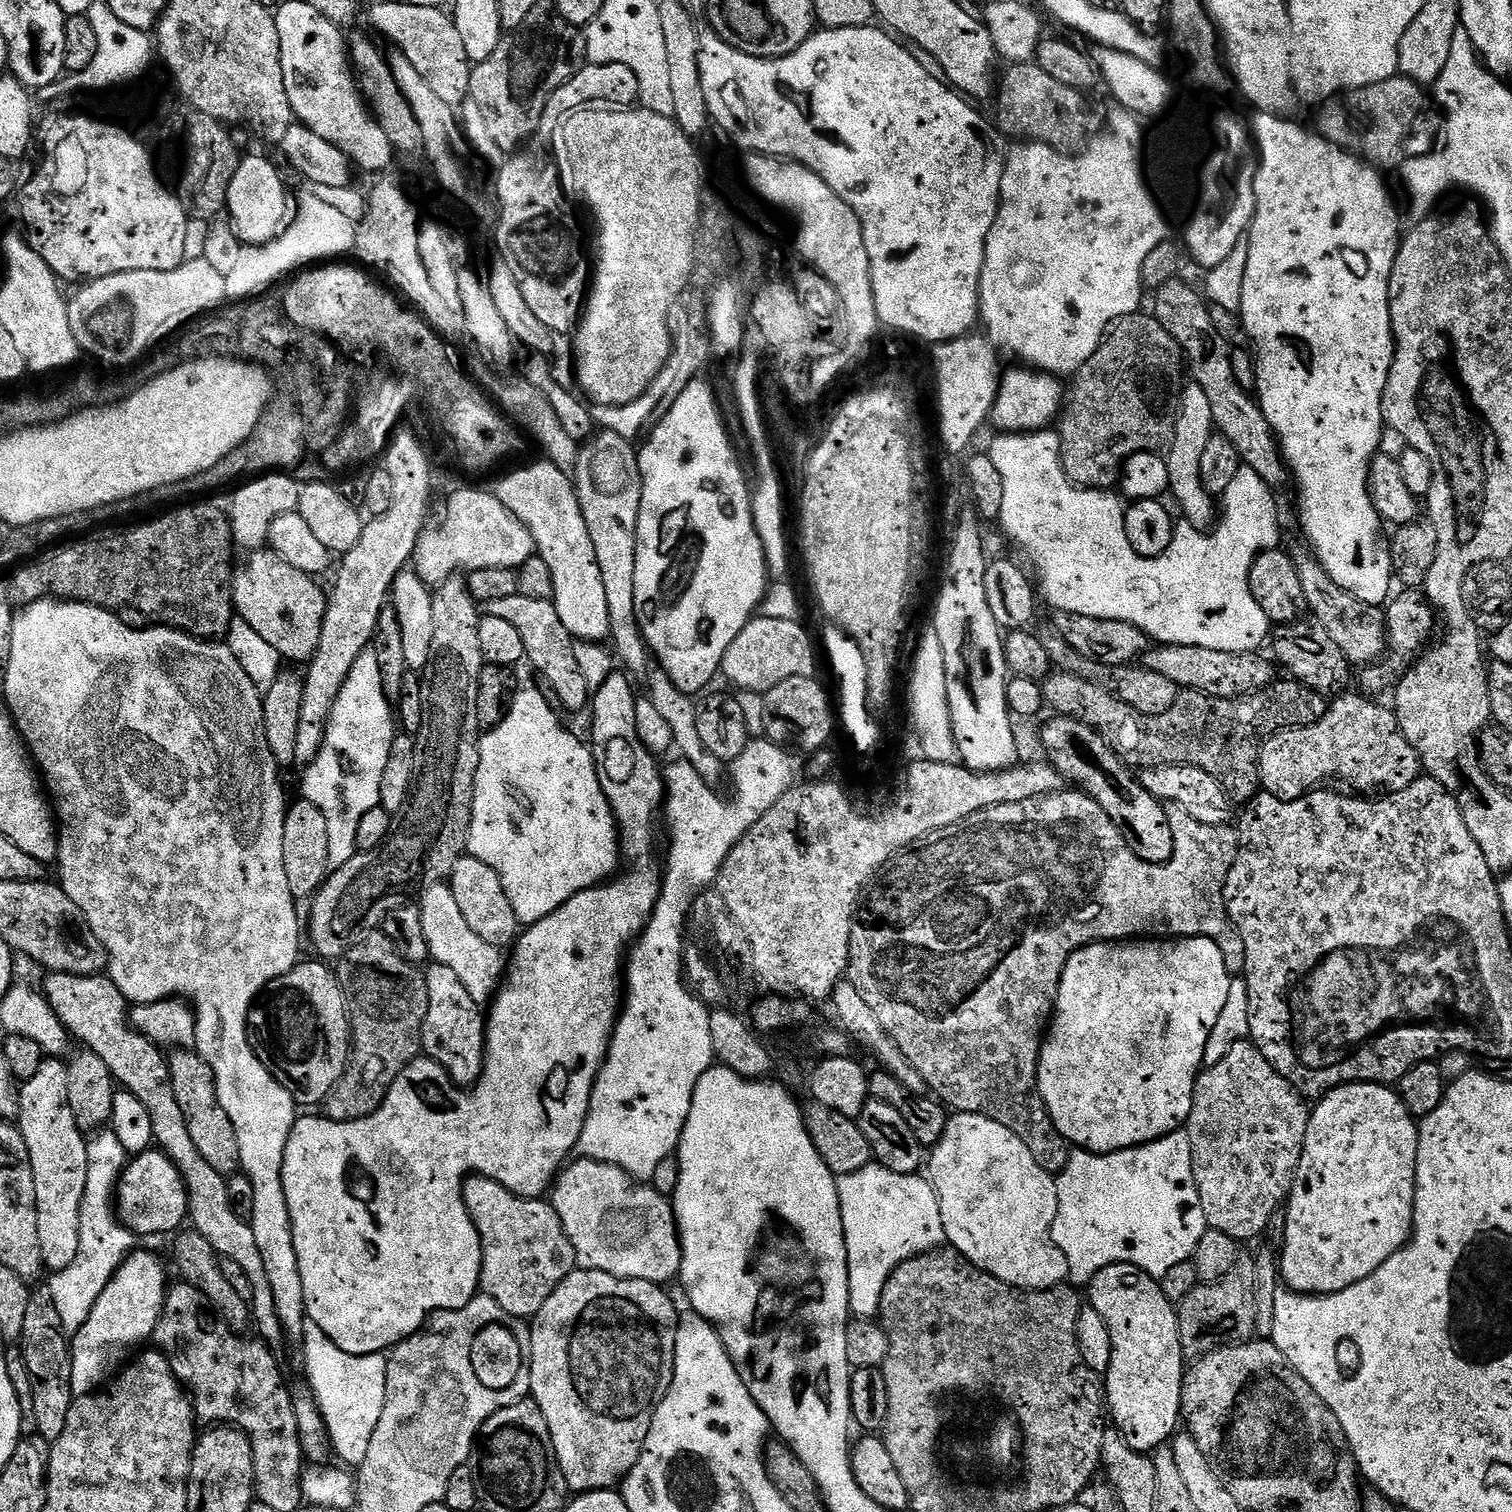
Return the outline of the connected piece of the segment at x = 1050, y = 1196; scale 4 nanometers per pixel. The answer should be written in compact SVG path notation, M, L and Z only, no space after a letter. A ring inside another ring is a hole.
M969 1112L953 1115L948 1121L942 1138L936 1143L935 1148L931 1149L930 1155L927 1157L926 1176L932 1185L932 1189L936 1191L938 1206L942 1210L942 1226L944 1227L945 1241L951 1247L958 1249L974 1266L978 1266L986 1274L990 1274L994 1278L998 1278L1015 1288L1031 1288L1033 1290L1054 1288L1057 1284L1063 1284L1068 1280L1066 1254L1062 1254L1062 1250L1058 1250L1058 1246L1052 1240L1054 1218L1058 1214L1056 1176L1053 1173L1042 1170L1042 1166L1038 1166L1038 1162L1034 1162L1034 1154L1028 1149L1026 1142L1022 1142L1022 1138L1018 1138L1018 1134L1006 1130L1006 1126L1002 1126L985 1116L970 1114Z

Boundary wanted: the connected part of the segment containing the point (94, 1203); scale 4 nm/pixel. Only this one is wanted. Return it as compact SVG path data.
M101 1130L88 1140L86 1190L82 1194L82 1210L78 1214L78 1254L74 1262L66 1266L66 1270L55 1273L50 1281L58 1315L62 1317L64 1331L69 1334L75 1334L86 1318L90 1318L90 1310L94 1310L98 1294L106 1290L124 1259L131 1256L137 1247L137 1237L125 1224L120 1223L114 1207L116 1183L120 1180L125 1163L126 1153L115 1132Z

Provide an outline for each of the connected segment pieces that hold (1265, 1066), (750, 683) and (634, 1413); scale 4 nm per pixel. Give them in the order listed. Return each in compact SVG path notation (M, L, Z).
M1241 1042L1230 1046L1230 1054L1226 1054L1226 1058L1222 1058L1222 1062L1207 1065L1196 1077L1194 1102L1190 1109L1186 1131L1190 1138L1194 1182L1198 1186L1202 1210L1206 1214L1206 1222L1209 1228L1218 1230L1222 1234L1230 1234L1230 1238L1234 1238L1238 1242L1252 1240L1255 1236L1257 1238L1263 1237L1269 1217L1272 1217L1276 1208L1285 1205L1288 1196L1292 1193L1292 1183L1296 1177L1298 1162L1302 1158L1302 1146L1306 1142L1306 1126L1310 1115L1309 1105L1304 1105L1304 1100L1305 1097L1297 1092L1286 1078L1282 1078L1282 1074L1278 1074L1274 1070L1274 1066L1270 1066L1270 1062L1266 1062L1266 1058L1262 1058L1262 1054L1256 1049L1256 1045L1251 1042Z
M757 615L749 620L742 634L738 634L734 642L730 642L724 660L720 663L720 672L733 684L733 689L741 688L744 692L763 694L769 692L775 684L781 684L786 678L815 677L816 648L800 622L779 621L778 618Z
M580 1268L572 1272L556 1287L554 1294L542 1302L542 1310L531 1317L530 1325L530 1396L542 1410L542 1418L546 1418L546 1426L550 1426L550 1438L556 1451L556 1461L562 1470L562 1478L566 1478L569 1493L579 1494L590 1491L615 1489L625 1476L634 1470L638 1458L644 1449L646 1434L650 1434L650 1422L666 1394L670 1390L670 1382L674 1378L674 1346L676 1345L676 1325L678 1308L672 1305L665 1289L659 1284L618 1278L614 1274L595 1272L589 1268Z

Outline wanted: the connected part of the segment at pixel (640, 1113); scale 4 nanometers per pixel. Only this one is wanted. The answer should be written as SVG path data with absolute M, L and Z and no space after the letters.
M756 738L749 739L746 750L742 750L742 754L738 754L738 758L731 761L730 764L730 776L732 772L732 800L723 800L712 789L715 787L709 781L704 780L702 774L698 774L698 770L694 770L694 766L690 766L690 762L686 759L676 758L676 761L669 768L665 767L663 769L664 787L666 789L666 824L668 820L668 864L666 860L666 871L662 876L660 900L656 904L656 911L652 919L648 921L647 928L636 937L626 957L626 995L622 1000L620 1016L616 1019L616 1028L612 1031L612 1041L608 1047L608 1057L604 1059L604 1064L600 1068L598 1078L594 1082L594 1090L590 1098L590 1110L586 1114L586 1122L582 1126L580 1141L576 1144L576 1152L583 1159L613 1164L629 1172L634 1179L641 1182L648 1182L651 1181L655 1168L662 1163L662 1158L673 1155L680 1147L680 1139L682 1138L682 1130L686 1126L686 1118L690 1118L690 1106L694 1098L694 1086L698 1086L698 1078L702 1078L702 1074L706 1074L706 1070L713 1067L714 1064L712 1047L710 1046L709 1005L705 1004L686 983L684 919L687 918L688 911L691 910L692 903L696 900L696 895L698 895L698 900L698 897L705 889L716 883L718 874L722 870L722 866L726 862L730 850L734 850L736 843L746 835L749 828L753 828L760 821L762 814L766 814L766 810L770 810L770 806L774 806L774 802L778 802L778 798L782 798L782 794L786 794L797 783L798 777L796 775L802 772L802 760L800 764L799 758L791 756L784 748L787 747L781 746L775 740L767 738L761 738L761 740L756 740Z

